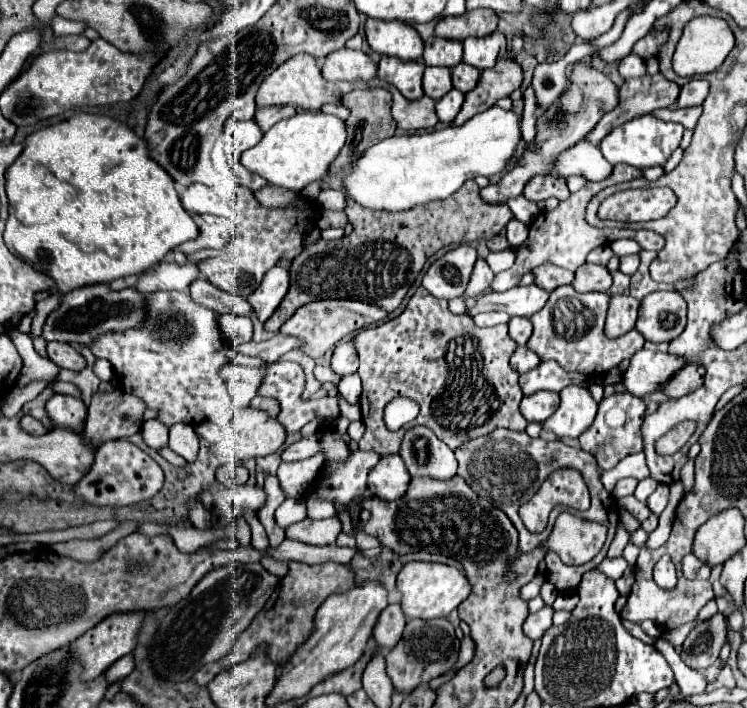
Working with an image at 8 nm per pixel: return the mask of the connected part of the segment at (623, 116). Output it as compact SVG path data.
M662 74L642 76L638 80L626 80L620 86L618 106L598 122L594 132L590 132L588 140L594 146L598 146L600 140L612 128L616 128L616 126L620 126L620 124L624 124L624 122L628 122L640 114L652 112L652 110L672 108L676 104L678 94L680 94L678 84L666 80Z

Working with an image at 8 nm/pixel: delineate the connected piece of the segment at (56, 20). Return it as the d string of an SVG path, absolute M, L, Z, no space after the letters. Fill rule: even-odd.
M60 16L52 18L52 30L56 36L68 36L68 34L82 34L88 26L84 22L76 22L76 20L66 20Z

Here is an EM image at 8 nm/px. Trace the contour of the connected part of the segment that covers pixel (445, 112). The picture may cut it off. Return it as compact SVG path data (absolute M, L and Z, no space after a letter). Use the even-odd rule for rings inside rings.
M450 90L444 98L440 98L436 102L436 114L438 114L440 122L450 124L456 118L456 114L460 112L462 102L464 102L464 94L458 90Z

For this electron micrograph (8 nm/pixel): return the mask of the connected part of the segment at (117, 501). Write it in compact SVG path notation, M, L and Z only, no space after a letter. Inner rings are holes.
M110 440L98 448L88 476L76 484L76 496L82 496L86 502L96 506L128 506L152 498L162 484L162 468L144 450L126 440Z

